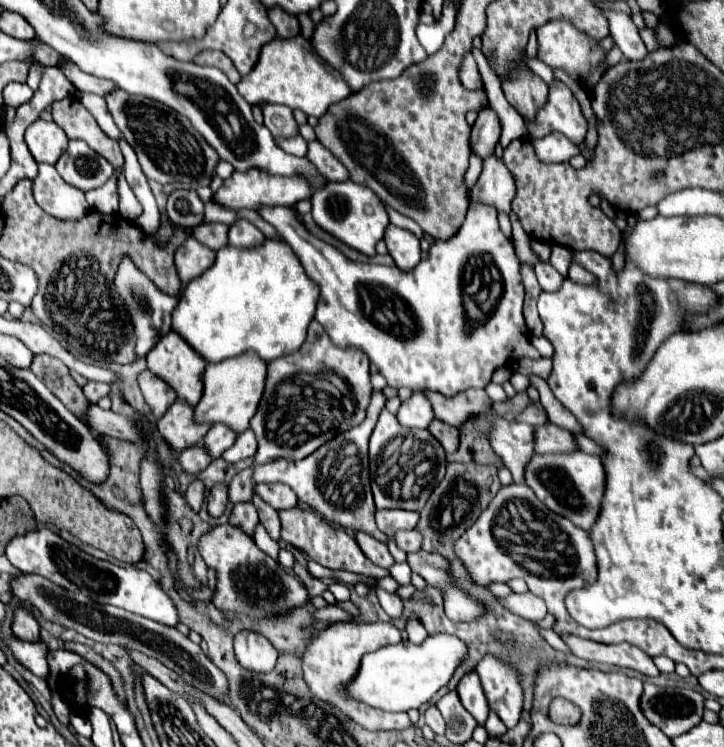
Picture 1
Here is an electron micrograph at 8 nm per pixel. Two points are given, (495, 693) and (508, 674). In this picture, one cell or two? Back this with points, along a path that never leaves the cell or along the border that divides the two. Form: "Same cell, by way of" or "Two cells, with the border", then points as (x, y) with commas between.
Same cell, by way of (502, 685)

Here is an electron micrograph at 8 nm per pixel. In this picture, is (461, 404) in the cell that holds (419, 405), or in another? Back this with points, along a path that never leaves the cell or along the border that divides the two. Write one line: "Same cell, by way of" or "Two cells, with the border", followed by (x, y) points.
Two cells, with the border (418, 391), (419, 394), (425, 395), (426, 399), (430, 400), (430, 405), (432, 406), (435, 418)

